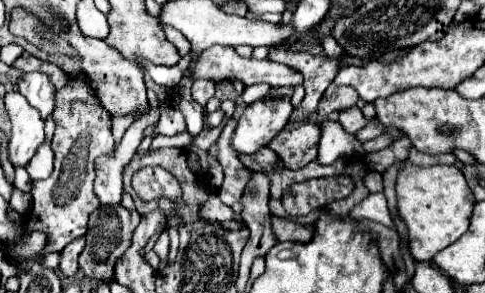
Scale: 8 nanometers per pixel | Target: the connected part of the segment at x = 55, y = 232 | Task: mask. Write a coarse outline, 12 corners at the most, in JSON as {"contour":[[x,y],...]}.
{"contour":[[85,76],[57,92],[55,168],[33,182],[45,252],[87,232],[111,118]]}

